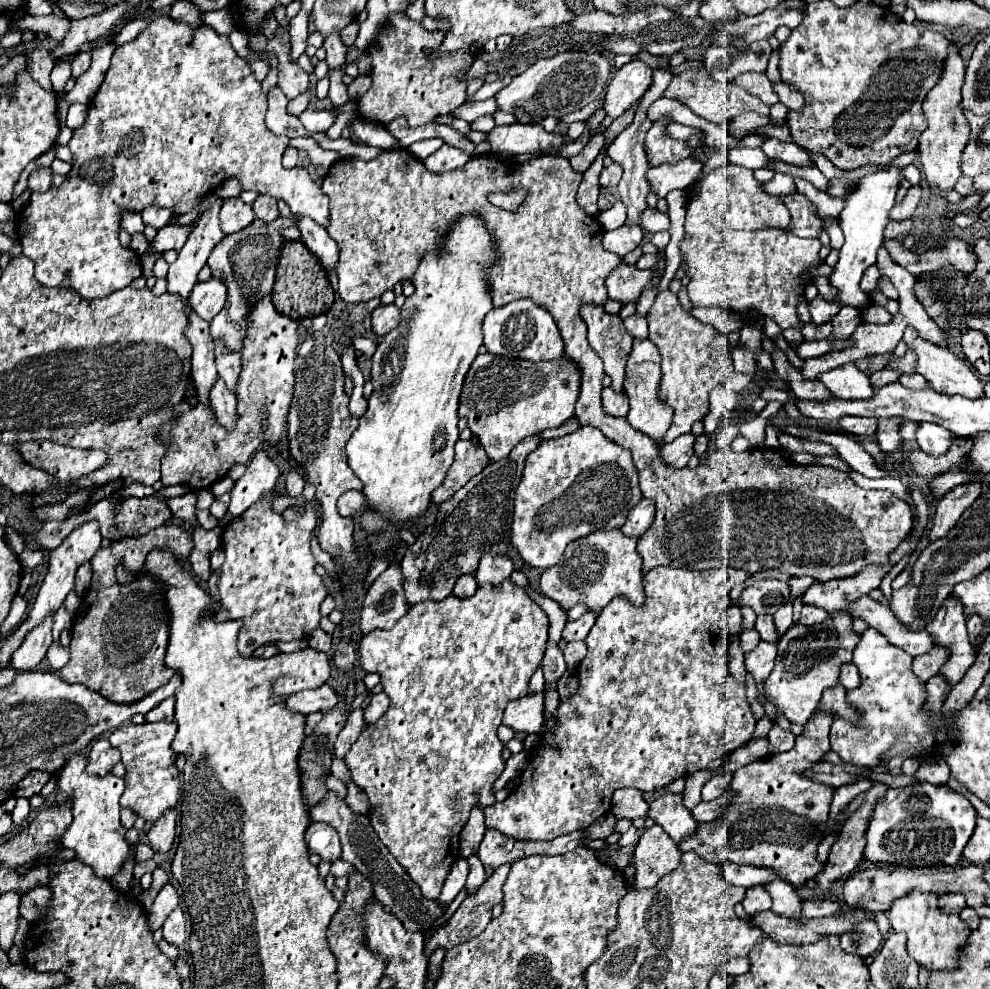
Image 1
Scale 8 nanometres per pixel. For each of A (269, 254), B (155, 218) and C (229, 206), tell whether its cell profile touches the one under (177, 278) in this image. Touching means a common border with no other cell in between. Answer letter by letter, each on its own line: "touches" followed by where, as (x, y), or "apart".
A: touches (214, 248)
B: apart
C: touches (219, 218)

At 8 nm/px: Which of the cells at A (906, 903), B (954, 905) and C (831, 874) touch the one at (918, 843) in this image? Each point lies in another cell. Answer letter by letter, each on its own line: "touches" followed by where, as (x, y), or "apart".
A: apart
B: apart
C: touches (868, 821)

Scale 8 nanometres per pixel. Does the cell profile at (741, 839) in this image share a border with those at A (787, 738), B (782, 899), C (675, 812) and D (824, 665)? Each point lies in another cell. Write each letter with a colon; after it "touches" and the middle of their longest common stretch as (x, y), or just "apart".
A: touches (785, 751)
B: touches (789, 882)
C: touches (690, 835)
D: touches (819, 701)

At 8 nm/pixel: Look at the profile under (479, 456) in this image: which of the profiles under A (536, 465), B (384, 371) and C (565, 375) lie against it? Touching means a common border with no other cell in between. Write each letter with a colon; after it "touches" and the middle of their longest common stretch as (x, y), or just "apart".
A: apart
B: touches (447, 471)
C: touches (485, 451)

